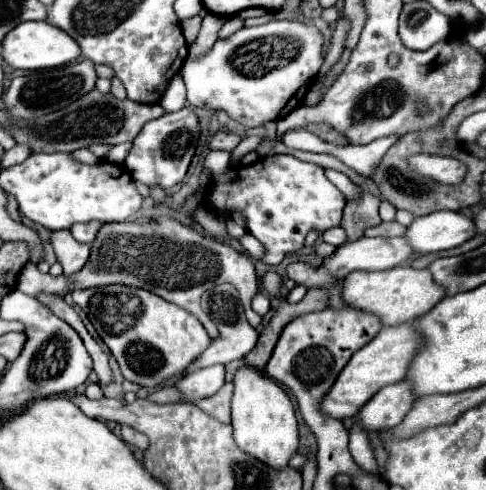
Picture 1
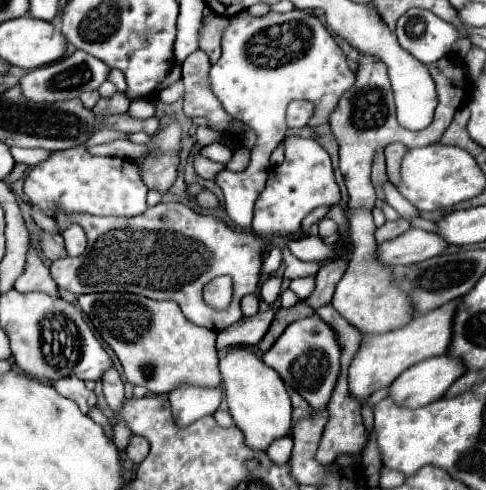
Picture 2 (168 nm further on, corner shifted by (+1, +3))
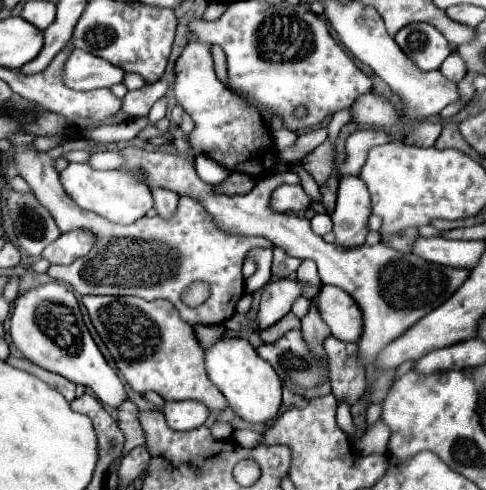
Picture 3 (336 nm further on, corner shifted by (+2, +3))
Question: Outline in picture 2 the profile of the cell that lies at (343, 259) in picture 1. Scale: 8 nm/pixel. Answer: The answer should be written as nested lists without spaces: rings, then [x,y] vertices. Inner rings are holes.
[[[410,228],[402,236],[384,242],[378,248],[384,264],[414,264],[440,256],[448,248],[448,242],[420,228]]]

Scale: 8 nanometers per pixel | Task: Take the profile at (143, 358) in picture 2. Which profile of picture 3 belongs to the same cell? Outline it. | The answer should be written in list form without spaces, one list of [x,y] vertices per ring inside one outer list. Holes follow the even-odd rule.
[[[83,296],[81,302],[101,340],[107,344],[119,372],[135,392],[143,394],[153,390],[163,400],[199,400],[207,404],[209,410],[223,410],[227,406],[221,390],[211,384],[205,374],[205,350],[193,326],[181,320],[169,300],[147,302],[137,296]]]

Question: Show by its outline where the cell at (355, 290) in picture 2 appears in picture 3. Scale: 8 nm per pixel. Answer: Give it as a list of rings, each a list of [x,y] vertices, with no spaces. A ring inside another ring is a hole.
[[[323,286],[313,300],[335,338],[345,342],[359,340],[363,318],[359,312],[359,304],[355,304],[355,300],[347,296],[347,292],[335,286]]]

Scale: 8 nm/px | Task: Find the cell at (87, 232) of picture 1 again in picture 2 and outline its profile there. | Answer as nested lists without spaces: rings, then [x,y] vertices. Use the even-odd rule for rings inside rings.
[[[72,224],[72,228],[62,232],[64,242],[66,242],[66,252],[68,256],[80,256],[86,248],[86,234],[78,224]]]

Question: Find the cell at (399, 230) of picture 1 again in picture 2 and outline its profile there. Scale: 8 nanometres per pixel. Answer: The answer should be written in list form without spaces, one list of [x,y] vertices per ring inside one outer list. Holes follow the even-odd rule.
[[[394,220],[394,222],[386,222],[382,228],[376,230],[376,242],[382,244],[386,240],[392,240],[396,236],[400,236],[402,232],[406,232],[410,228],[410,222],[408,220]]]

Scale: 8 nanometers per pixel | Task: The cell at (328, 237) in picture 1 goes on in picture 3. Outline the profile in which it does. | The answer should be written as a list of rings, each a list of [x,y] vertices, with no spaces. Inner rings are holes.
[[[315,214],[313,220],[311,220],[311,226],[313,226],[313,230],[315,230],[319,236],[325,236],[327,232],[331,232],[333,222],[331,222],[331,216],[329,216],[329,214]]]

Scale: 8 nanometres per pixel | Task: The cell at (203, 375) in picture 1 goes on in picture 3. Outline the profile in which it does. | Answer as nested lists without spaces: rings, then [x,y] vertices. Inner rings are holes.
[[[179,400],[165,402],[163,414],[171,430],[193,430],[205,424],[209,408],[201,406],[197,400]]]

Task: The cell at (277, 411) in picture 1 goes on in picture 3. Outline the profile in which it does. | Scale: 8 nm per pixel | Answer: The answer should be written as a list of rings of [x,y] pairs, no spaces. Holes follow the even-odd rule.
[[[223,338],[205,350],[205,370],[209,380],[223,392],[229,408],[249,424],[267,424],[281,408],[283,382],[255,348],[243,338]]]

